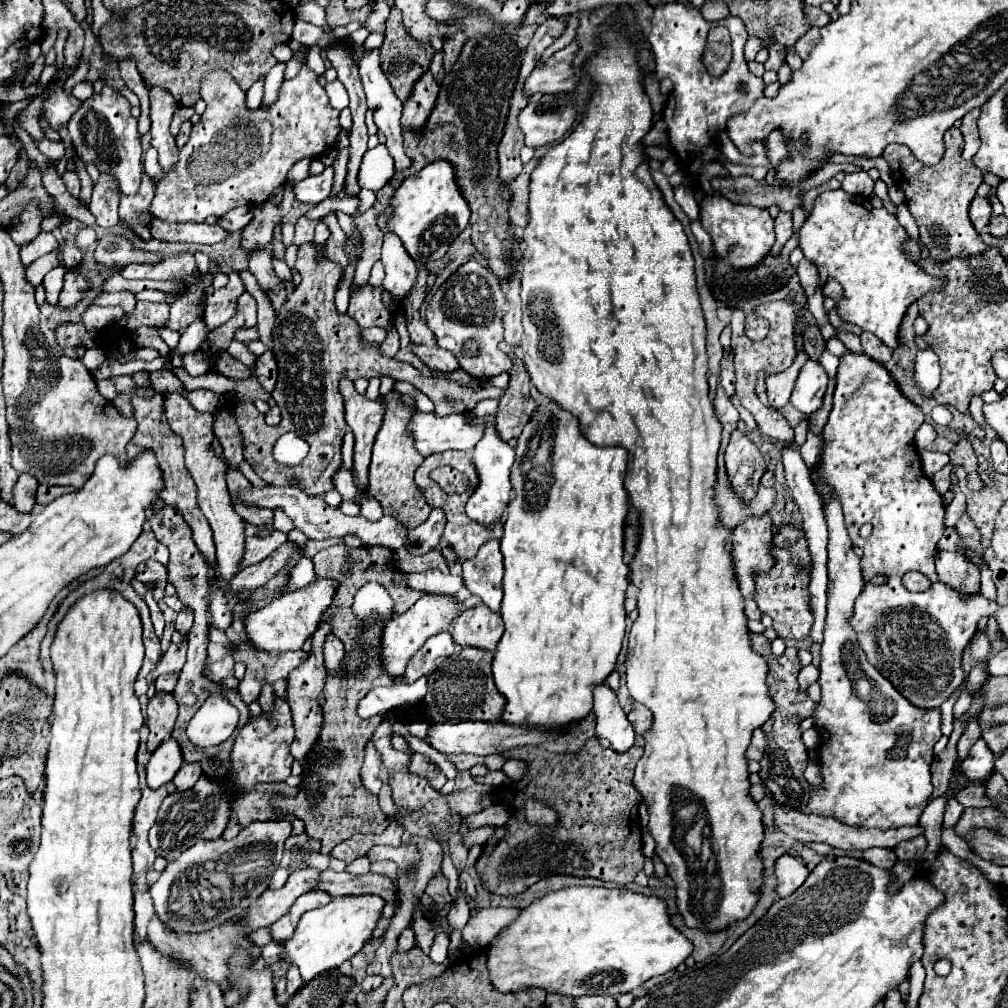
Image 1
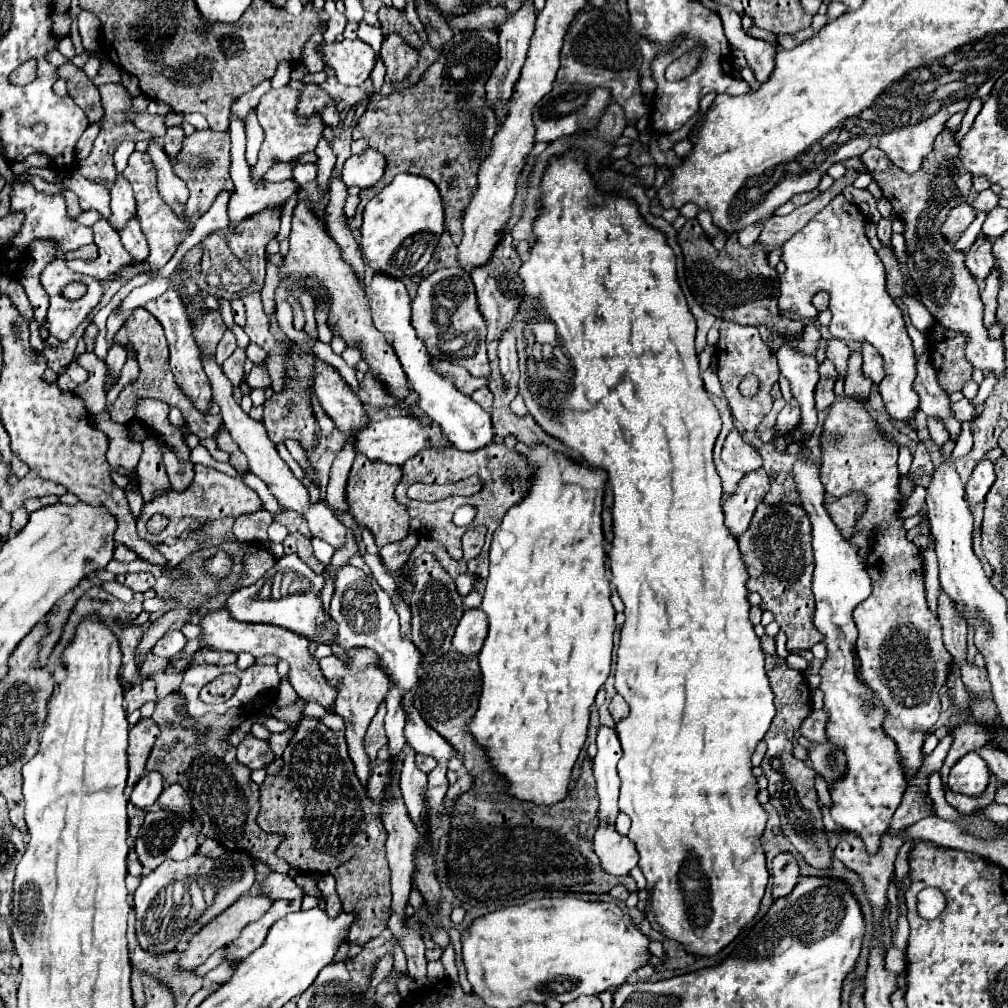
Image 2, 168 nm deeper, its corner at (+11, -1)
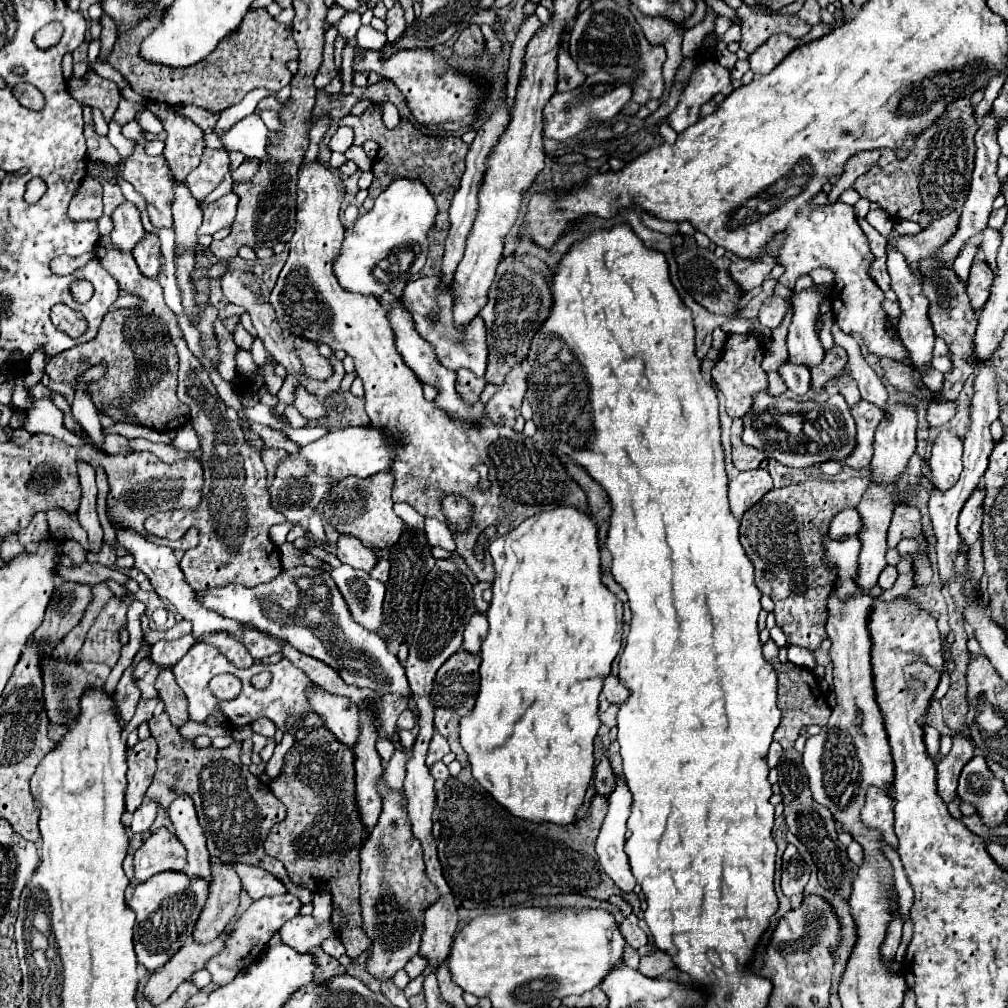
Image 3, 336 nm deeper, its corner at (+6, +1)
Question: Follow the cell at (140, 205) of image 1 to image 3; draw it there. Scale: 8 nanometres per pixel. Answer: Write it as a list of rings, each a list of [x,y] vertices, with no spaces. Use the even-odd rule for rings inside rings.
[[[146,233],[144,241],[132,249],[132,255],[146,277],[156,277],[160,271],[160,239],[154,233]]]

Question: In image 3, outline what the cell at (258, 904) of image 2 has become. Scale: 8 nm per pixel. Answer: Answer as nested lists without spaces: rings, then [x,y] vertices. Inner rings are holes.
[[[220,933],[216,941],[210,941],[206,945],[196,941],[182,945],[180,951],[172,957],[172,961],[168,961],[168,965],[162,965],[160,969],[156,969],[156,973],[152,973],[150,981],[146,983],[144,995],[154,1005],[160,1005],[162,1001],[166,1001],[180,983],[184,983],[192,973],[204,969],[210,957],[218,955],[224,949],[228,937],[230,933]]]

